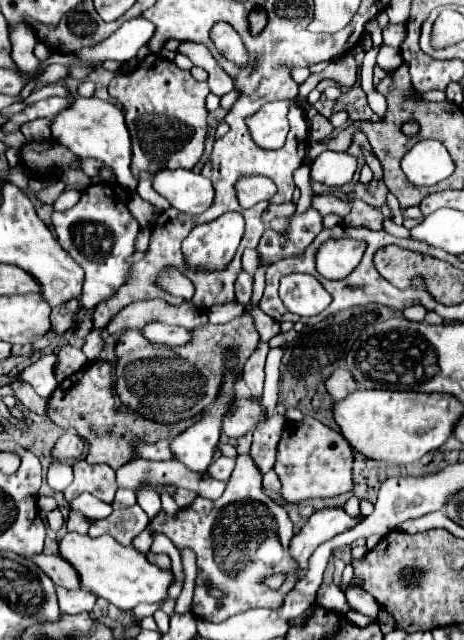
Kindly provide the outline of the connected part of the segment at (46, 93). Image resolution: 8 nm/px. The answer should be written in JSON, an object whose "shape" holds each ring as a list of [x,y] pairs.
{"shape":[[[49,84],[49,86],[43,86],[39,90],[35,90],[29,98],[27,98],[27,104],[33,104],[37,100],[43,100],[43,98],[51,98],[51,96],[67,96],[69,92],[61,86],[61,84]]]}

